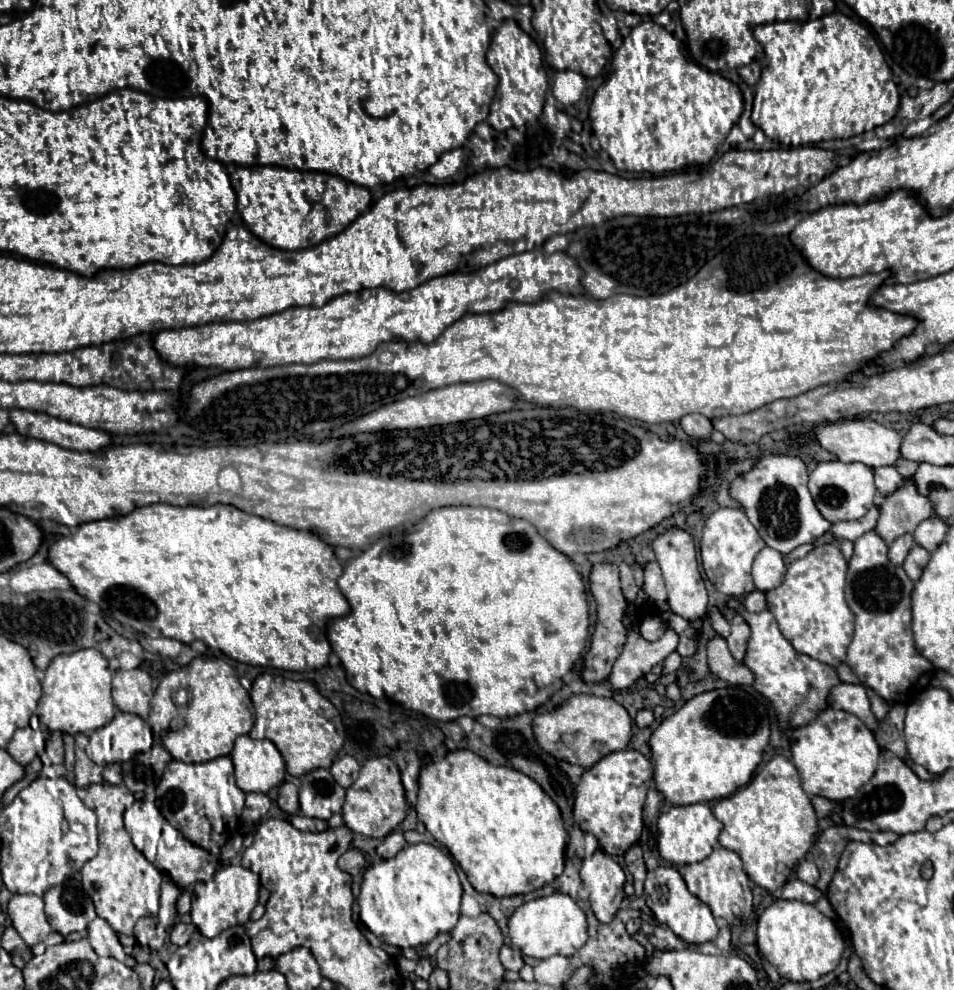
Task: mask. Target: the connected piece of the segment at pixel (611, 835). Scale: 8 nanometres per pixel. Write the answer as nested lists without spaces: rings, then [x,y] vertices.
[[[620,750],[604,756],[586,770],[575,788],[574,818],[584,832],[598,838],[610,856],[622,856],[640,840],[642,806],[652,780],[652,764],[636,750]]]

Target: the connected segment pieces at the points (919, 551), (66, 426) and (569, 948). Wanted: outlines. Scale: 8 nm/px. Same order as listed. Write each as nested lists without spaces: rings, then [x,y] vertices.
[[[914,546],[910,550],[910,554],[904,560],[904,570],[906,570],[906,574],[910,576],[912,582],[918,582],[920,580],[922,570],[928,564],[928,560],[930,560],[930,554],[922,546]]]
[[[16,408],[10,410],[10,420],[14,422],[16,430],[22,436],[46,440],[68,450],[96,452],[112,444],[112,436],[104,430],[72,424],[44,412],[30,412],[30,410]]]
[[[552,894],[530,900],[516,908],[508,920],[512,944],[518,946],[526,956],[550,958],[554,954],[572,956],[588,940],[588,922],[582,908],[568,894]]]

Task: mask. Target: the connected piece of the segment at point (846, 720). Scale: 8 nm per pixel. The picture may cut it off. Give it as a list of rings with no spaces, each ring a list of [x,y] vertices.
[[[826,708],[818,720],[796,728],[790,738],[792,760],[800,772],[802,788],[810,796],[824,796],[828,800],[848,800],[872,778],[876,772],[880,746],[866,724],[844,710]]]

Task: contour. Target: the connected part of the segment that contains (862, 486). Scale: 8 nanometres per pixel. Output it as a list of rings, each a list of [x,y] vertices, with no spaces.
[[[830,460],[822,462],[816,466],[816,470],[810,474],[810,484],[808,484],[812,498],[830,522],[840,522],[840,520],[856,520],[862,518],[876,502],[876,486],[874,486],[874,470],[864,466],[864,464],[846,464],[840,460]]]

